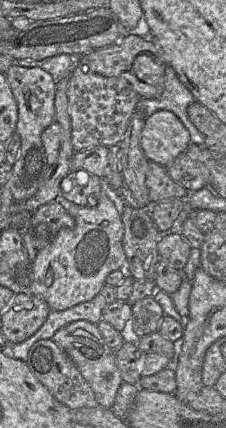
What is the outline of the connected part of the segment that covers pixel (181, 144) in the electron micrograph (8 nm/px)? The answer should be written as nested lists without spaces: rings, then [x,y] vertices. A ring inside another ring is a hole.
[[[158,110],[146,118],[140,134],[140,147],[146,158],[168,166],[190,143],[190,134],[170,111]]]

